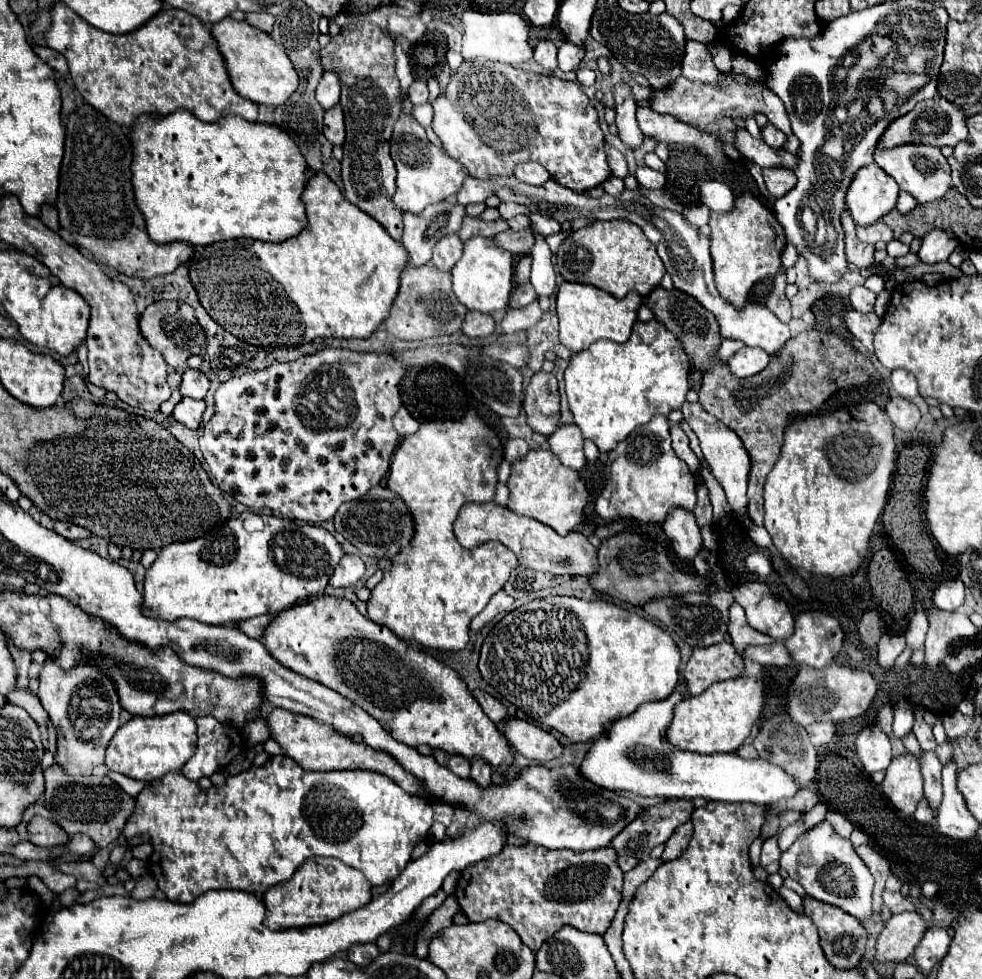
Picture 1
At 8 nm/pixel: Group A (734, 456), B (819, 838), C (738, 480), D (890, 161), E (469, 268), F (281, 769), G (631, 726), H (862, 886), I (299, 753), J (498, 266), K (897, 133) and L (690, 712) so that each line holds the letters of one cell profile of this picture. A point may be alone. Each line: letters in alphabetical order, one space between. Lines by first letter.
A C
B H
D
E J
F
G
I
K
L

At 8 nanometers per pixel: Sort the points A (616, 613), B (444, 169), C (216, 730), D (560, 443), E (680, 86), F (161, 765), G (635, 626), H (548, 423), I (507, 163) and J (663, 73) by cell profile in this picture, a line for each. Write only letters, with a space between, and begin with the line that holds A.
A G
B
C
D
E
F
H
I
J

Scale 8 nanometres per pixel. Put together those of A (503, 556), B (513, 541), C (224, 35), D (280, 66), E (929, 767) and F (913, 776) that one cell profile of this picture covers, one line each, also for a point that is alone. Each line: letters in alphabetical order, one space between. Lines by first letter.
A
B
C D
E
F

